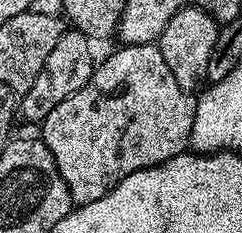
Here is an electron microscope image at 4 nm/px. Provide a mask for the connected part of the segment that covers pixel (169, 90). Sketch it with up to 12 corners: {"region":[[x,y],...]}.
{"region":[[121,45],[40,122],[74,206],[186,152],[194,94]]}

